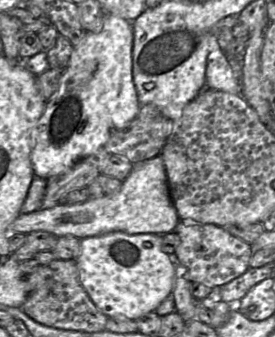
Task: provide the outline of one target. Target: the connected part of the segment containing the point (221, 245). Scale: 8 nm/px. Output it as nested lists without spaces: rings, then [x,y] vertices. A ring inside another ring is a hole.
[[[184,219],[177,224],[173,232],[180,237],[180,244],[176,248],[175,255],[186,268],[192,282],[199,282],[211,288],[221,287],[249,268],[252,256],[251,245],[233,236],[223,227]]]

